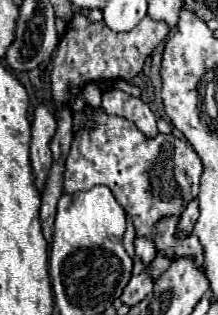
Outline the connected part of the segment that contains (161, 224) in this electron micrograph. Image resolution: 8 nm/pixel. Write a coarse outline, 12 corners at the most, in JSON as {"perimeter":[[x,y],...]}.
{"perimeter":[[180,216],[156,222],[152,240],[168,260],[192,258],[202,270],[196,234],[180,238]]}

